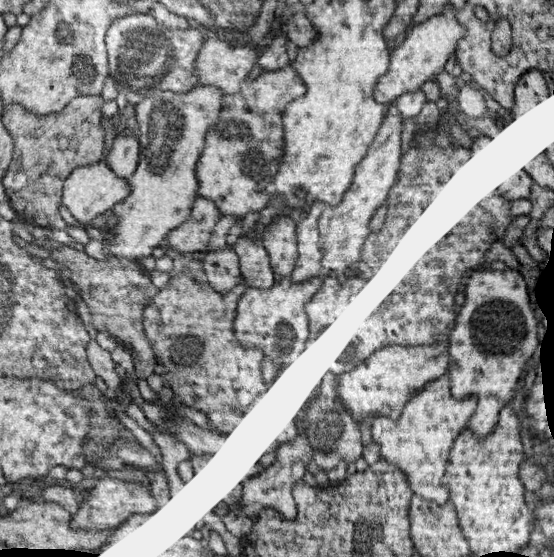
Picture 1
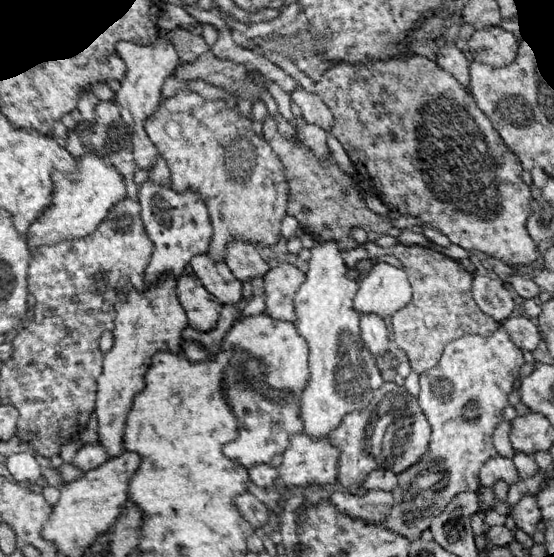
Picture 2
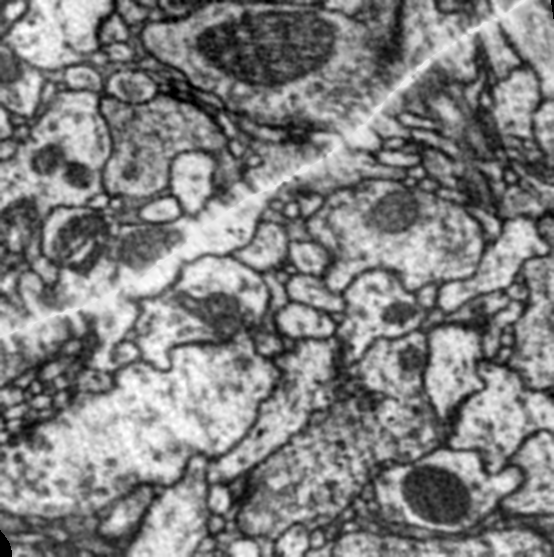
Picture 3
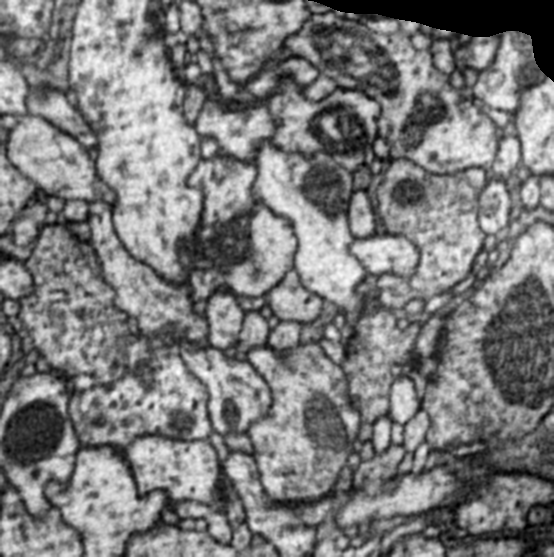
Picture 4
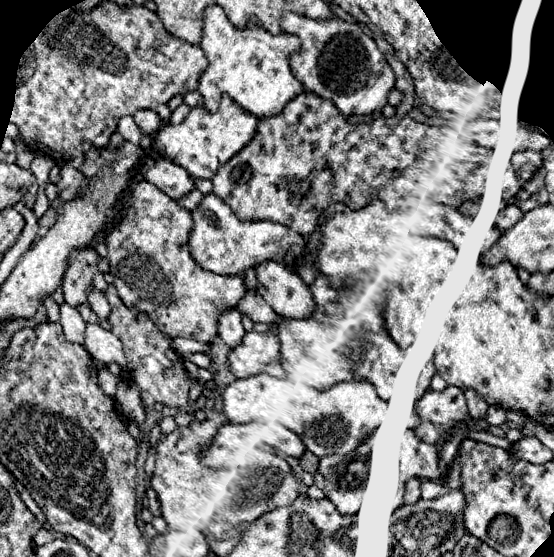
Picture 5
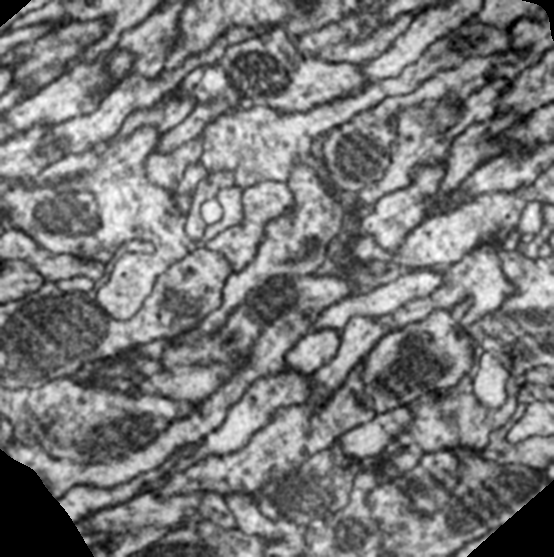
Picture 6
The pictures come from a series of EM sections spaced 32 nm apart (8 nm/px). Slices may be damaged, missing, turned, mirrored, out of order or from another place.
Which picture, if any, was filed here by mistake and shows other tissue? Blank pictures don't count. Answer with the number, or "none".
6

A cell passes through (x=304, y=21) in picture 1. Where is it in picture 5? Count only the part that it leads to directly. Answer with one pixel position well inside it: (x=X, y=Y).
(x=477, y=406)

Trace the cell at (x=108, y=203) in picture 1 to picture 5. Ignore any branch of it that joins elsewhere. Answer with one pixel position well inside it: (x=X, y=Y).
(x=235, y=441)

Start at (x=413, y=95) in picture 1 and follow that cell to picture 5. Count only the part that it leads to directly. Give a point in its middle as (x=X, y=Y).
(x=506, y=217)

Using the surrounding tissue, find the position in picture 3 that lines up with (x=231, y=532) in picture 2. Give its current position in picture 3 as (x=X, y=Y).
(x=86, y=414)

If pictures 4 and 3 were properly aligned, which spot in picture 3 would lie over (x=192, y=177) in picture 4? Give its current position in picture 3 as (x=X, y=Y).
(x=160, y=364)

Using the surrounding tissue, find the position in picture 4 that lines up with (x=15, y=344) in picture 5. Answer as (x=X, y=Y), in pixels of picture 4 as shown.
(x=471, y=447)

